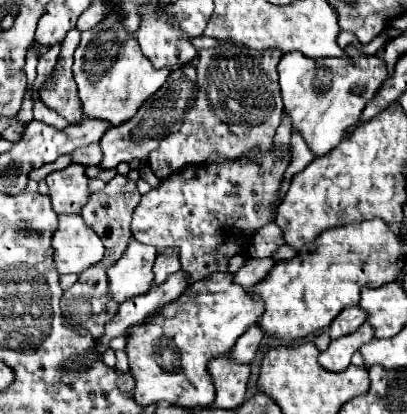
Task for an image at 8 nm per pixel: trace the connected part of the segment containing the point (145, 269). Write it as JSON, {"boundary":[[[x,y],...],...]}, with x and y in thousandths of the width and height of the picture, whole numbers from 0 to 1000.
{"boundary":[[[337,582],[317,587],[302,621],[263,655],[268,717],[283,732],[307,732],[366,703],[376,679],[376,655],[371,655],[376,630],[381,630],[376,597],[346,592]]]}

